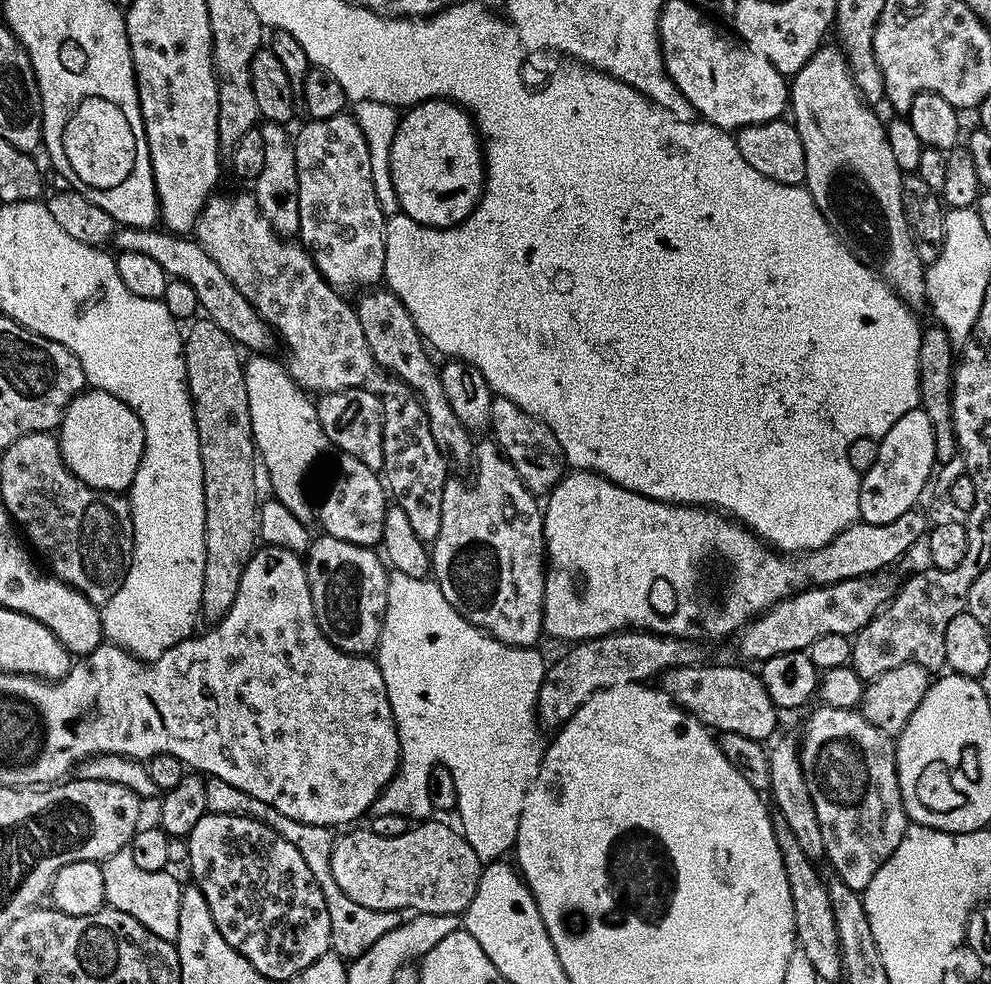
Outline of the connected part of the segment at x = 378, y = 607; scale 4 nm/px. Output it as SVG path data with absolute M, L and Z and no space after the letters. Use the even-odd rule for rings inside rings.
M320 534L308 548L306 567L316 621L331 637L332 644L343 652L368 654L380 642L388 605L390 572L385 561L379 556L380 561L374 553L372 548L342 542L342 538L327 534Z

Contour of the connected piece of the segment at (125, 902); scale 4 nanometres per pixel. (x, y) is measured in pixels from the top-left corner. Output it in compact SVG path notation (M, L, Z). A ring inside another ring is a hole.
M121 850L100 864L102 882L106 886L104 895L107 907L117 908L120 912L138 918L158 938L175 941L178 938L178 912L180 910L181 881L176 881L168 870L151 872L142 870L134 862L131 850Z

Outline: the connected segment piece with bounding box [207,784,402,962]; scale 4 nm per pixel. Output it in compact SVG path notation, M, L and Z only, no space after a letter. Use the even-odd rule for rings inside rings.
M229 784L217 786L209 785L208 789L208 807L216 813L230 813L238 816L251 816L254 820L260 820L267 828L272 828L286 842L306 858L306 866L310 866L310 874L314 874L318 886L321 887L322 894L325 895L326 906L329 907L330 930L332 931L331 951L337 952L339 956L344 957L345 961L351 962L356 957L362 955L382 934L390 934L402 922L402 916L399 911L383 912L378 909L367 909L366 906L360 906L352 901L342 889L339 888L338 882L334 880L334 874L331 872L331 854L334 843L334 832L332 828L323 828L314 826L306 822L298 822L294 818L286 817L286 814L278 814L274 806L266 806L262 798L254 798L245 791L238 790Z

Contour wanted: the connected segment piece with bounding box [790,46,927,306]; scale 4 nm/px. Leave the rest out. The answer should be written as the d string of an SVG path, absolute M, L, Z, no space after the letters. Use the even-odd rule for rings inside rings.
M829 46L820 47L810 58L810 62L806 62L806 66L802 66L802 70L798 70L795 76L791 77L790 80L790 116L798 130L798 138L802 138L802 150L806 150L806 178L804 179L804 184L808 189L808 193L814 198L818 210L822 210L826 222L835 230L837 236L843 240L844 245L851 250L867 268L871 268L873 272L877 273L881 280L885 280L889 288L891 288L905 304L909 306L917 306L916 304L923 305L927 297L926 282L924 281L926 266L920 261L920 255L916 249L916 240L912 237L912 228L908 225L906 210L902 202L905 173L901 172L898 162L894 162L894 153L891 152L890 142L886 138L885 121L883 119L880 121L879 118L872 113L875 111L860 97L860 91L854 82L854 78L850 74L848 63L846 62L843 52L840 51L839 47L828 47Z

